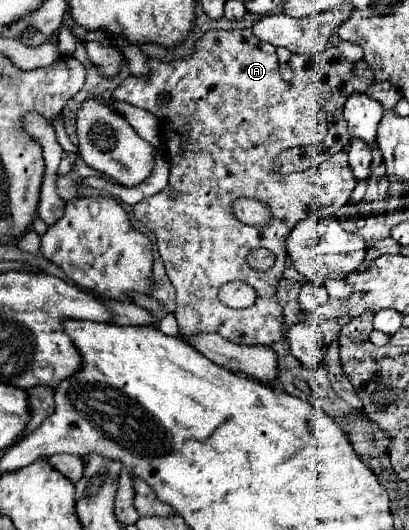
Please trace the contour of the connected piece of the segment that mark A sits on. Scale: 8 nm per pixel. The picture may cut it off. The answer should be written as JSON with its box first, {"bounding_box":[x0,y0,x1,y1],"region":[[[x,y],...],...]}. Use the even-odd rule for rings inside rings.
{"bounding_box":[113,29,357,345],"region":[[[251,29],[207,31],[195,41],[195,51],[189,57],[175,61],[147,57],[147,65],[149,73],[129,75],[113,91],[113,99],[151,111],[161,119],[163,125],[165,157],[169,161],[169,185],[165,191],[135,203],[133,213],[157,237],[159,255],[165,261],[167,275],[177,289],[175,317],[181,329],[181,337],[189,341],[191,337],[203,333],[217,333],[239,345],[273,345],[281,339],[285,323],[283,307],[277,299],[277,285],[287,259],[285,239],[301,219],[331,217],[341,205],[349,201],[357,179],[351,173],[348,155],[340,151],[327,163],[301,173],[281,175],[273,169],[273,161],[283,149],[301,147],[305,145],[305,139],[325,137],[325,111],[315,101],[303,97],[291,83],[283,81],[275,47],[257,39]],[[163,93],[171,95],[169,105],[161,105]],[[239,197],[265,203],[271,213],[267,225],[253,227],[241,223],[233,213],[233,203]],[[257,247],[267,247],[275,253],[275,265],[269,271],[259,273],[247,265],[247,253]],[[229,281],[245,281],[257,291],[257,301],[253,307],[229,309],[219,301],[217,291]]]}

